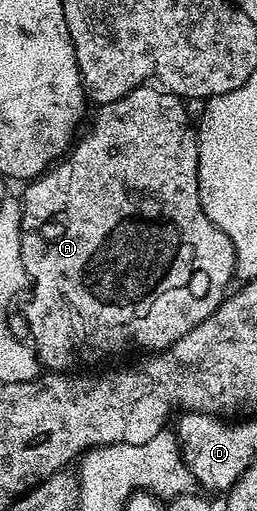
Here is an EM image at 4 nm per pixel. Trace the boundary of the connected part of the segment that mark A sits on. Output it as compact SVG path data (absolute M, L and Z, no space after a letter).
M142 87L133 89L127 95L110 100L97 113L97 118L93 121L93 126L89 129L89 134L85 138L78 140L76 144L70 148L67 156L56 162L52 167L45 170L40 177L33 178L24 186L25 197L23 196L23 204L21 207L21 254L25 257L25 271L28 280L31 282L31 293L33 289L33 317L37 320L37 339L41 343L39 345L39 357L42 362L45 361L50 370L65 371L70 368L69 352L72 349L98 349L99 352L105 353L108 349L125 349L128 345L137 344L141 349L149 349L148 351L160 351L168 349L170 345L174 345L179 339L183 339L183 335L187 335L187 331L191 331L199 323L203 323L203 319L210 317L217 306L221 304L226 296L227 288L225 284L229 280L234 280L235 266L237 264L237 256L233 250L233 244L229 242L229 236L223 231L219 231L219 227L215 227L215 223L211 223L211 219L207 219L207 215L201 206L201 196L199 195L199 182L197 181L197 164L199 163L199 151L197 150L197 134L198 130L189 122L189 113L185 110L186 102L178 97L175 93L167 93L160 87Z

